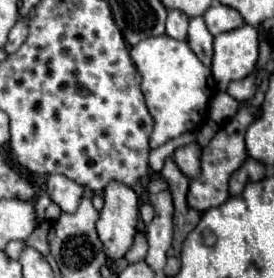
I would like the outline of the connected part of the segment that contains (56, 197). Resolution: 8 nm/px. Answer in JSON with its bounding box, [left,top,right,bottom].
[47,174,83,214]

